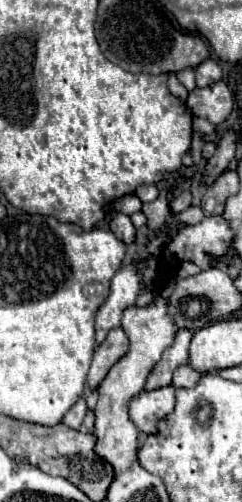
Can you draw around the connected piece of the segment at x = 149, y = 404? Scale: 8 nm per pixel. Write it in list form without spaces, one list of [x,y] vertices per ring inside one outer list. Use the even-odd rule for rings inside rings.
[[[163,386],[155,390],[143,390],[137,396],[131,398],[129,402],[129,416],[135,422],[137,430],[149,434],[157,430],[157,422],[163,418],[163,414],[169,414],[173,402],[165,402],[165,388],[173,386]]]

